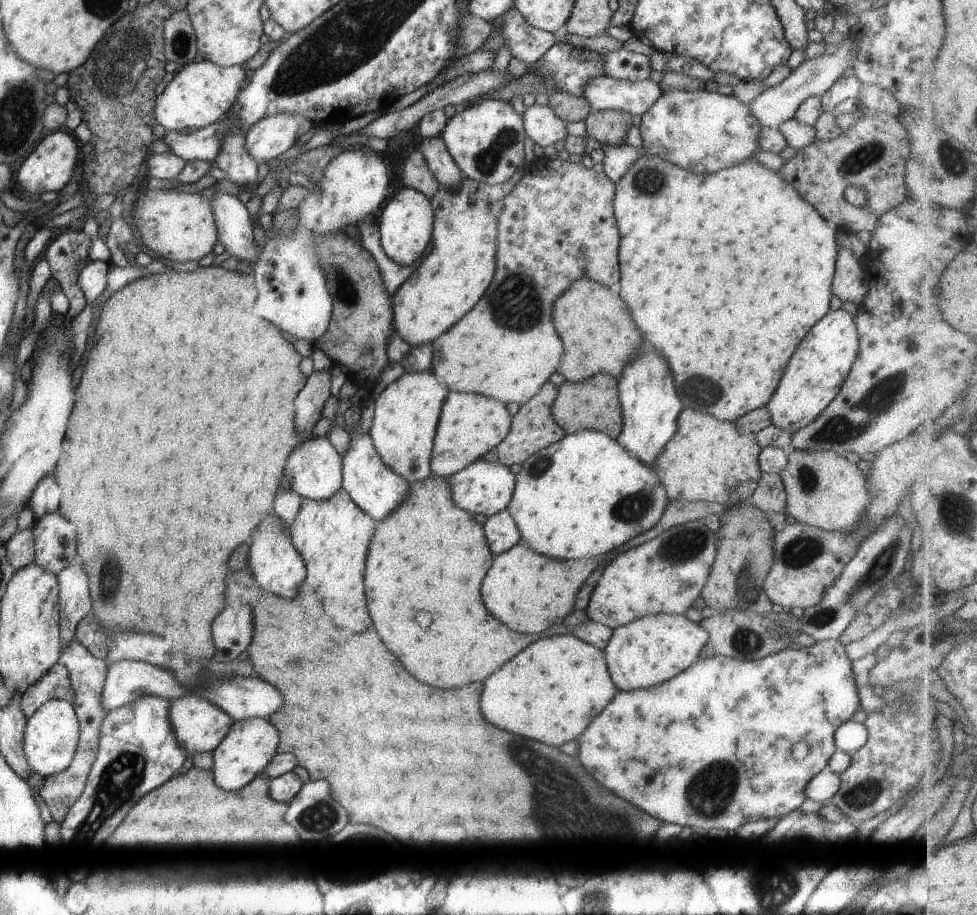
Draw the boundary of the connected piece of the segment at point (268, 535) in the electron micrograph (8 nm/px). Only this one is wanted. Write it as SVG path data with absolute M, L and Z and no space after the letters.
M271 513L267 514L255 532L251 534L251 546L249 546L249 568L253 572L253 578L259 586L265 590L275 592L277 596L295 596L295 586L305 578L305 564L301 560L298 552L291 544L290 536L286 528L282 525L281 519Z

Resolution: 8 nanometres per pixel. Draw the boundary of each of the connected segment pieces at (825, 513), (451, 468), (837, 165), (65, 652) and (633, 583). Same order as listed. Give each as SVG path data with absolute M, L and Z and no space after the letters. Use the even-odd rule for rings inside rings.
M790 449L786 465L778 475L786 492L783 511L798 523L824 531L852 529L860 521L870 499L865 488L866 476L861 475L844 456L831 451Z
M449 392L443 401L433 435L430 472L447 478L451 473L465 468L466 464L477 460L505 438L510 422L509 412L495 399L478 394Z
M864 110L863 118L836 138L816 139L801 147L777 171L806 203L839 232L873 232L884 212L907 198L904 168L910 153L908 132L893 115ZM846 186L864 188L865 205L854 206L843 199Z
M73 638L62 645L56 663L64 666L68 672L70 685L74 692L71 704L80 726L78 743L69 766L60 773L45 777L43 786L37 792L46 804L52 820L60 824L73 801L79 798L83 790L85 779L97 754L100 724L109 711L101 706L101 693L106 677L106 662L104 660L95 658L85 647L80 645L79 641Z
M701 519L669 527L647 541L642 541L634 547L629 546L625 552L615 555L605 564L590 592L584 611L590 621L604 624L610 629L653 613L683 615L693 604L693 600L700 596L700 590L713 564L715 551L715 532L709 531Z

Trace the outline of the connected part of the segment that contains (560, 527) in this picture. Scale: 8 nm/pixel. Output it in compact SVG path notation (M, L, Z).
M593 429L578 430L568 435L563 435L557 442L552 442L541 450L528 456L521 464L519 472L515 477L515 488L513 489L511 500L506 509L509 511L517 530L519 531L521 544L527 545L533 552L548 556L552 559L579 560L587 557L598 557L605 555L623 543L629 543L630 538L640 535L649 530L659 517L663 514L664 508L669 500L666 497L665 489L652 467L637 460L637 457L630 455L613 437L610 437L605 431Z

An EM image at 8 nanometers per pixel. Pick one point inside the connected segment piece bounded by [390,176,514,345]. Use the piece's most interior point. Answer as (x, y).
(453, 276)

